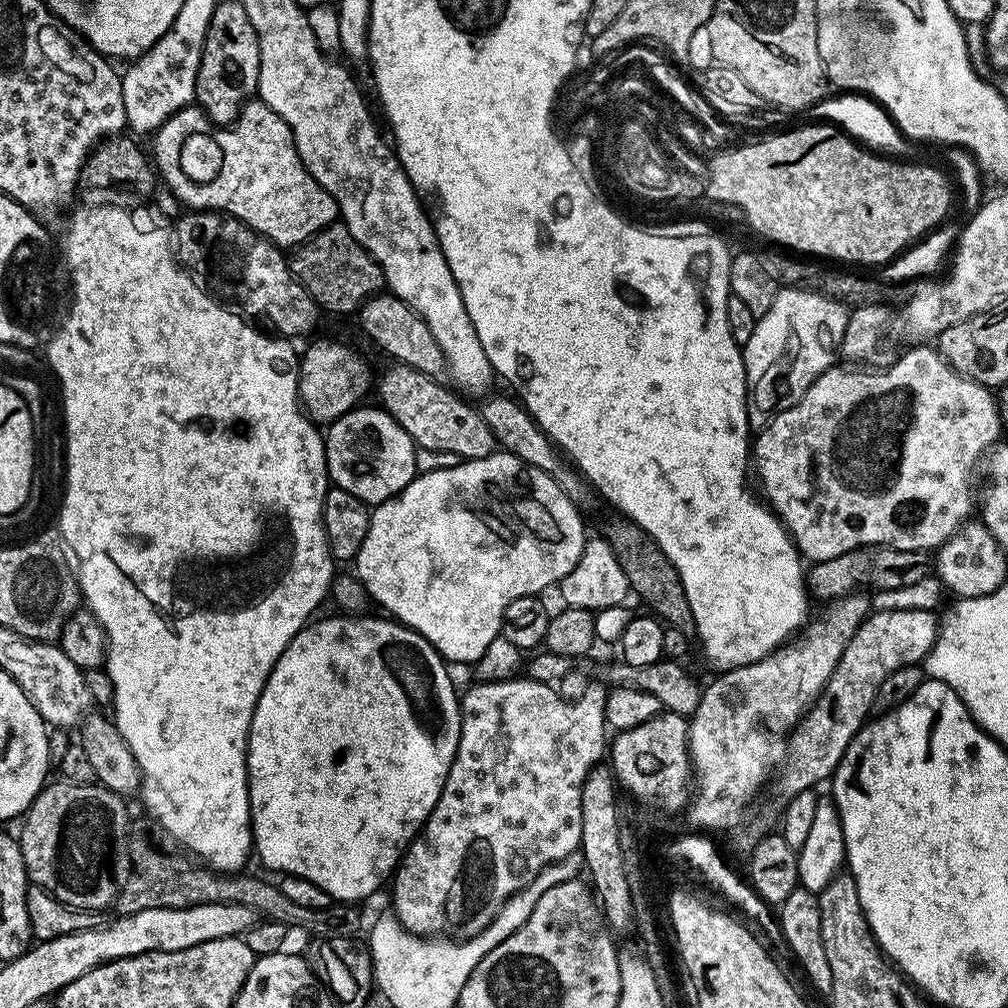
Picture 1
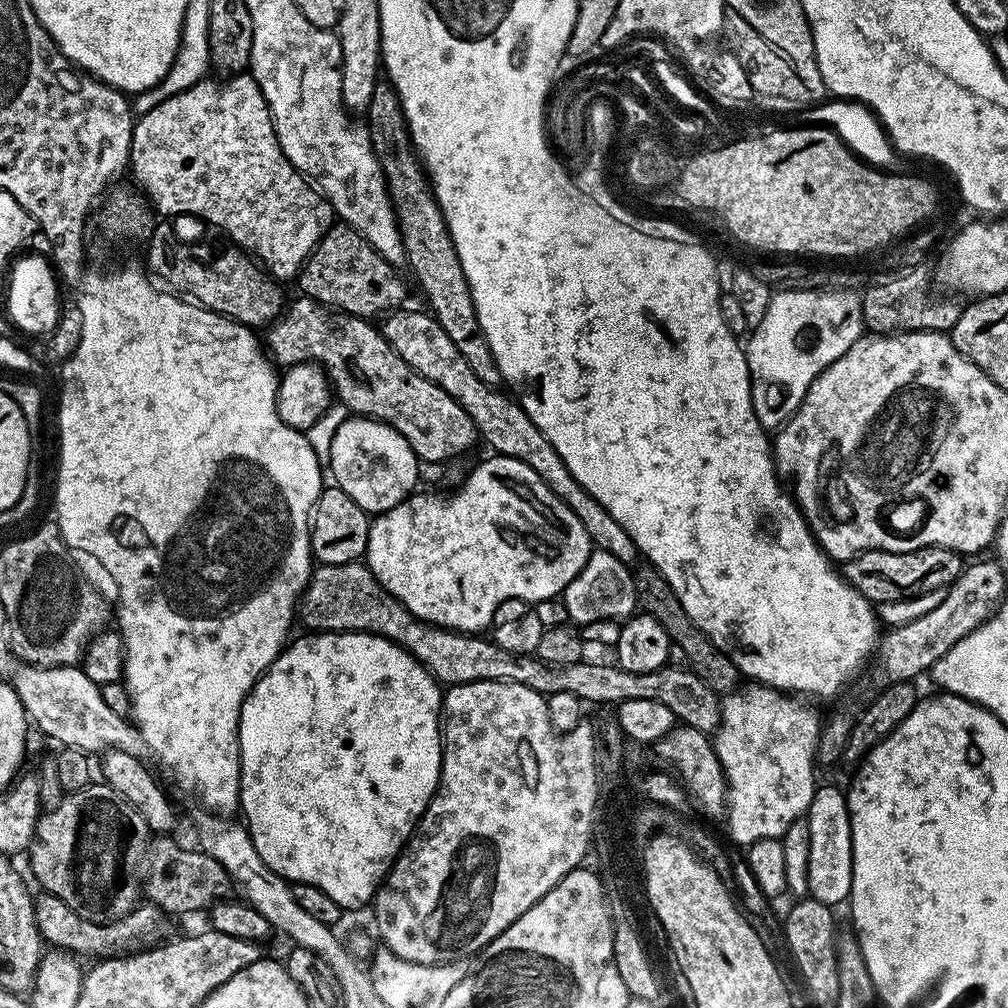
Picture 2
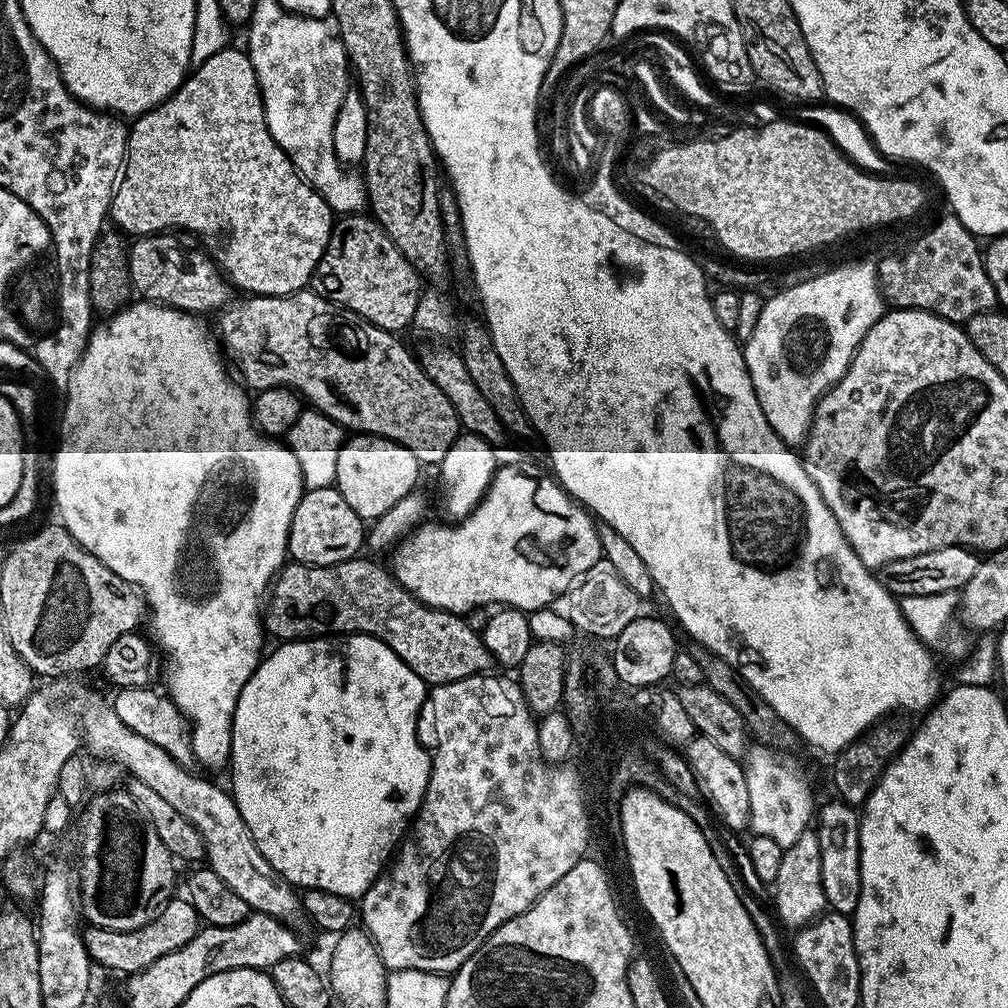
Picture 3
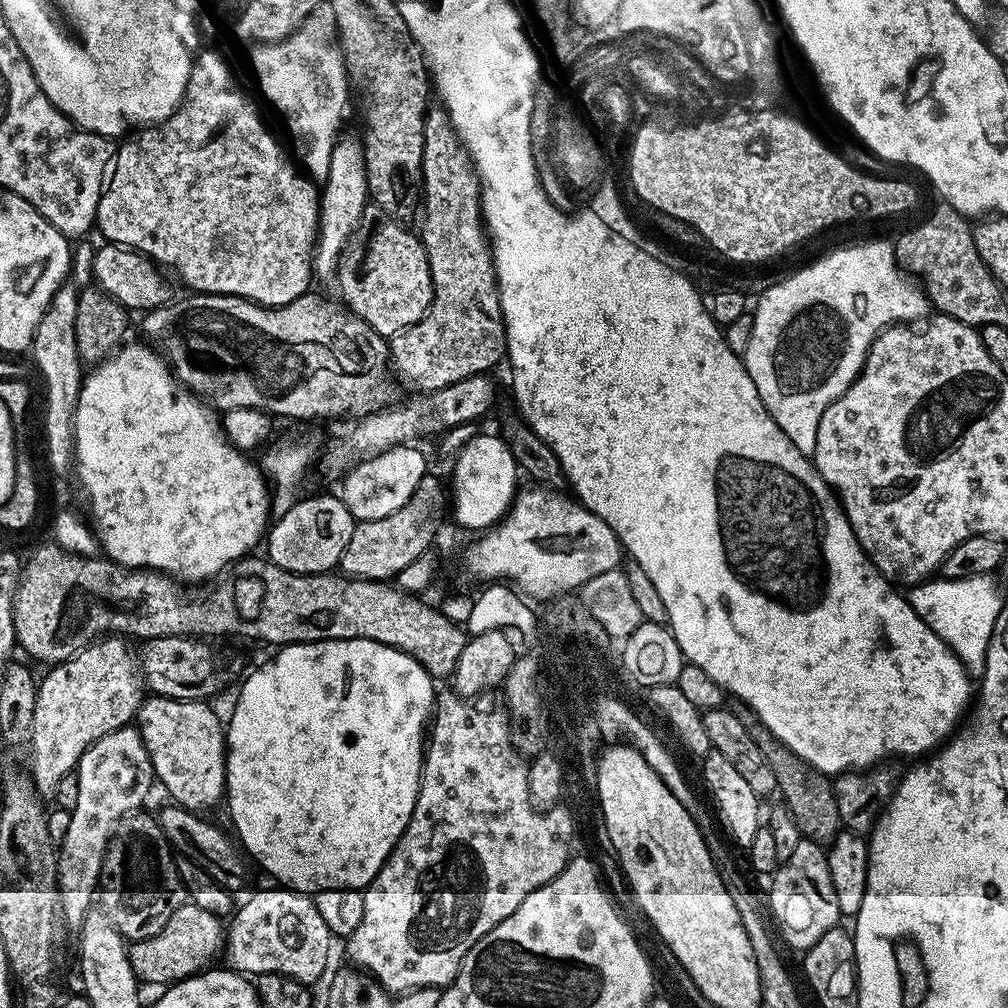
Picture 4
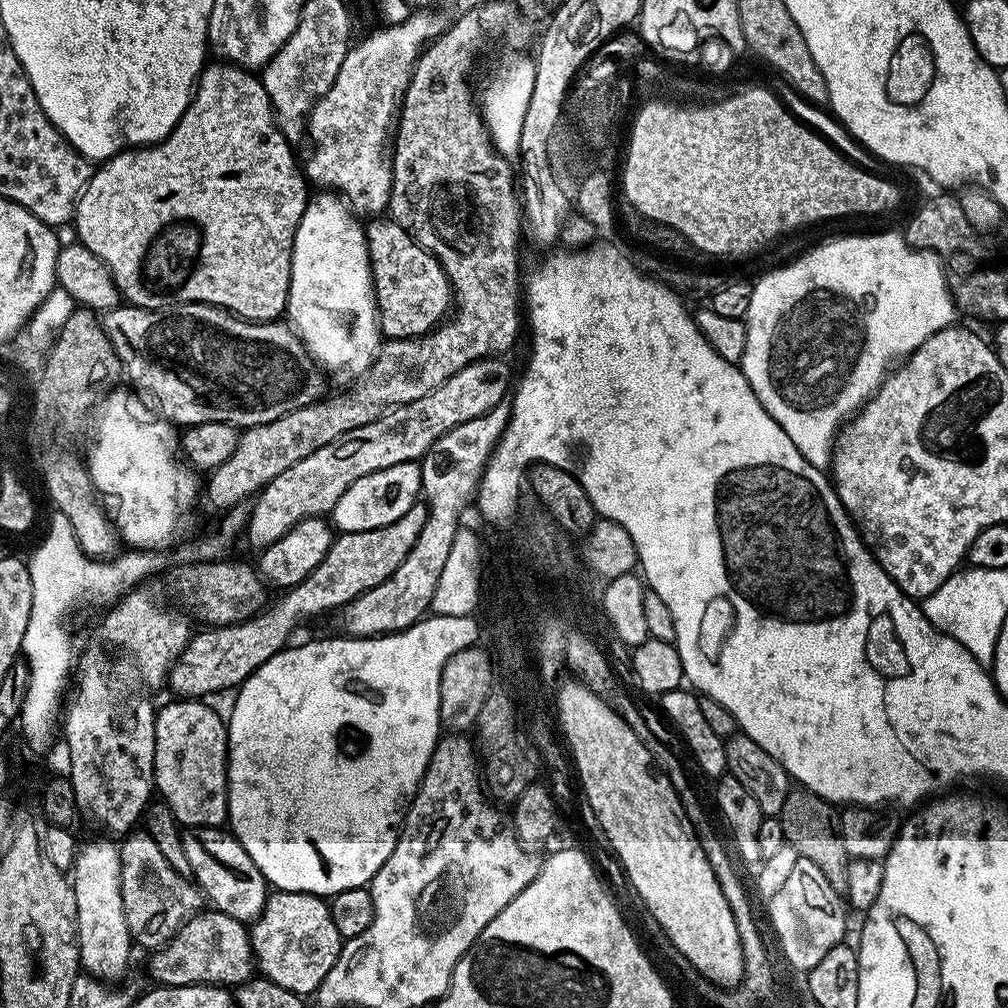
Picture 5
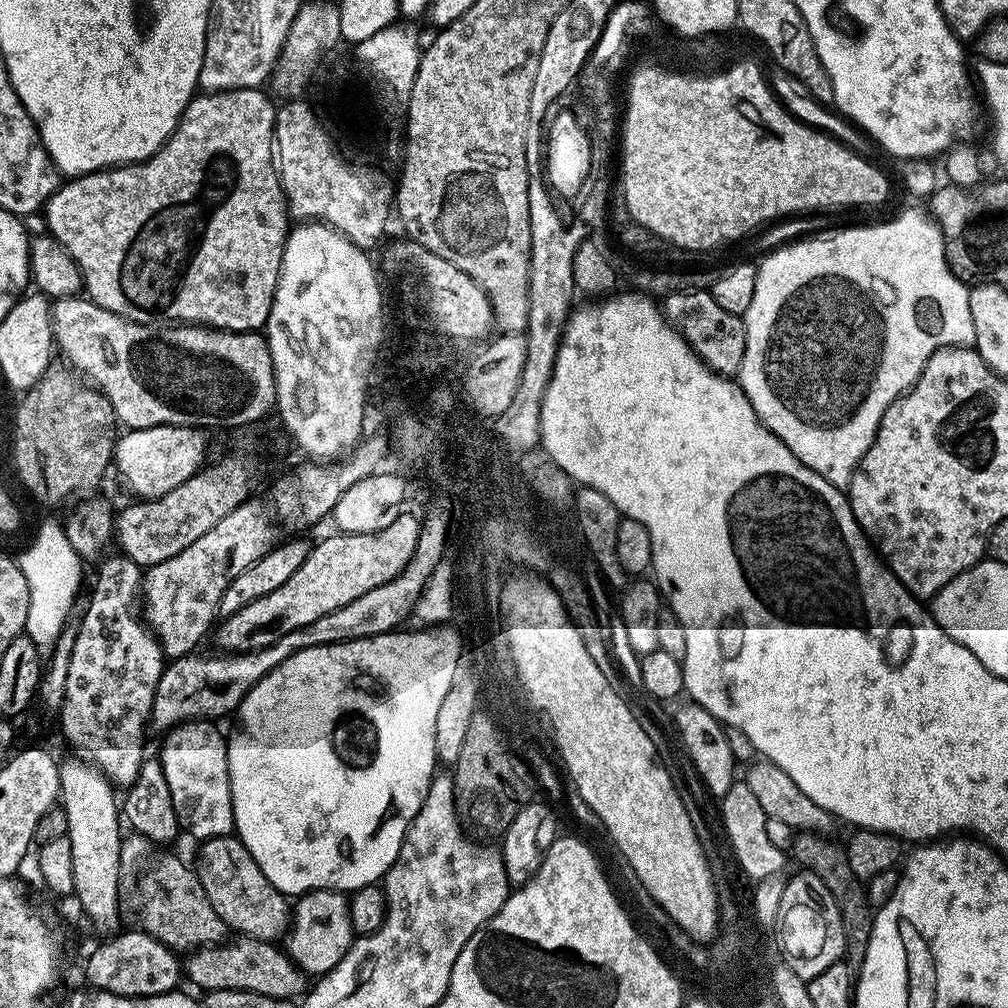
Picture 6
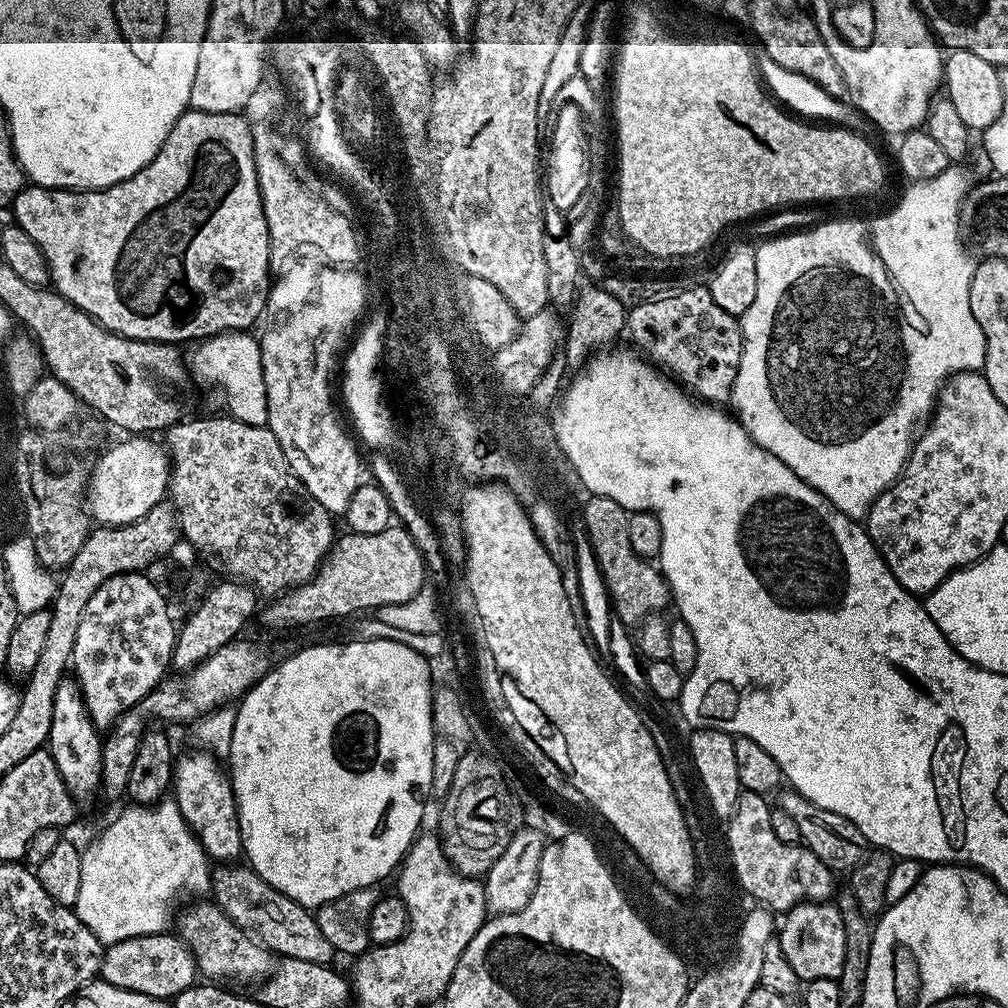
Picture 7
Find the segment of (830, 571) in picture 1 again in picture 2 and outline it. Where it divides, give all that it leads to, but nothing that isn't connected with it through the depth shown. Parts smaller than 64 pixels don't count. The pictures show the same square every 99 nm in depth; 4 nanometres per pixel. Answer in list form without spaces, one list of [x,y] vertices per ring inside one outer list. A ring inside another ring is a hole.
[[[931,544],[918,550],[891,552],[890,550],[870,550],[859,552],[852,560],[842,564],[842,575],[854,590],[871,600],[873,605],[896,604],[899,600],[916,600],[949,588],[966,567],[966,560],[952,548]]]

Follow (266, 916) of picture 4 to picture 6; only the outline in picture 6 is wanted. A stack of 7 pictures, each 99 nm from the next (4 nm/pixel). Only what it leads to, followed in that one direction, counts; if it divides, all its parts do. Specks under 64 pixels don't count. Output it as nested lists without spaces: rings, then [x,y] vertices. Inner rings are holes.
[[[330,888],[305,892],[294,904],[294,919],[286,932],[288,957],[312,978],[325,976],[338,966],[354,939],[345,893]]]

